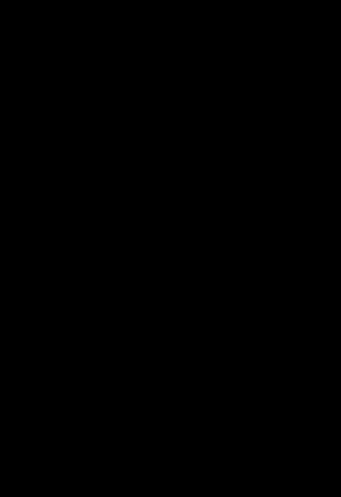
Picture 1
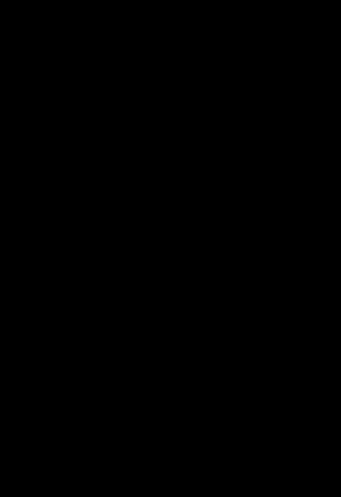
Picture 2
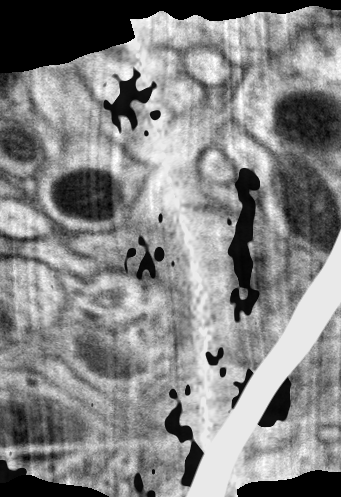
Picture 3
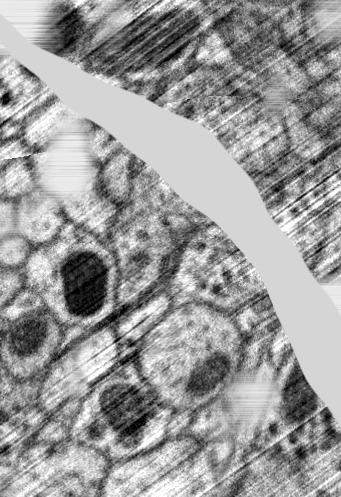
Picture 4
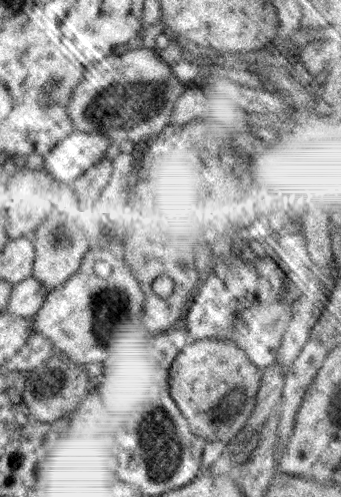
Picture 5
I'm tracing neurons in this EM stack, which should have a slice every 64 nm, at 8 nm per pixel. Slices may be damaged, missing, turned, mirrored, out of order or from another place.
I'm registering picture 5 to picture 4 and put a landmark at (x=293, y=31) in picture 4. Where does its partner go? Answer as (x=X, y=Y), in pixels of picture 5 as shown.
(x=283, y=72)

